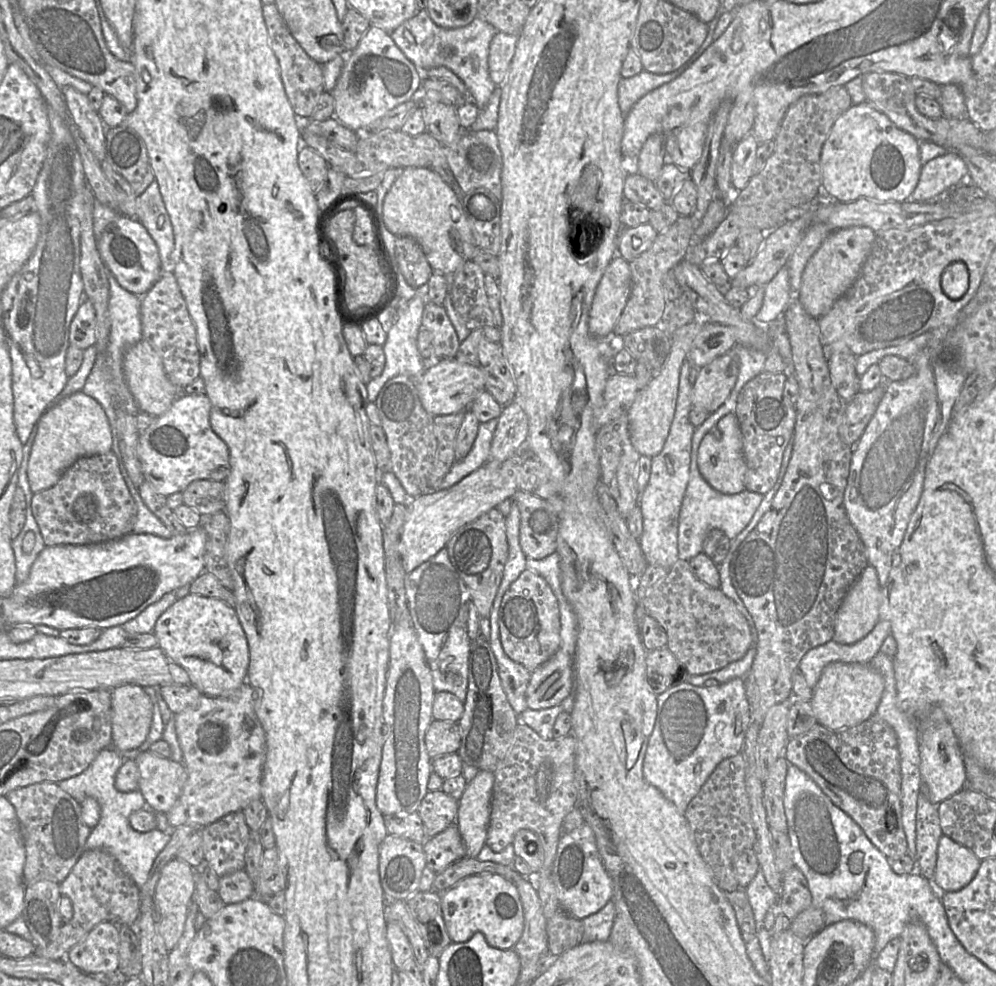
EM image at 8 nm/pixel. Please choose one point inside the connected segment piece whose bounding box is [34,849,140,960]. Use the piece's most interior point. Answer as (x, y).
(100, 890)

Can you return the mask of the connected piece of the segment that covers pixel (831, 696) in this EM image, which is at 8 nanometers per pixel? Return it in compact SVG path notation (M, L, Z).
M832 662L823 669L810 702L818 723L832 730L841 730L875 714L884 688L882 675L869 664Z

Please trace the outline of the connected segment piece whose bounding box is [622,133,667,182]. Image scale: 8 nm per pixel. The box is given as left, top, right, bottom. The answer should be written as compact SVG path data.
M655 133L647 138L636 159L622 156L622 168L627 174L639 173L655 182L666 161L664 137Z

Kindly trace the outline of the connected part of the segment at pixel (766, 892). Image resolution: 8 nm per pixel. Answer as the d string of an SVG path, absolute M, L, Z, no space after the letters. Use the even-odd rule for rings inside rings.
M760 869L745 888L745 892L753 910L758 933L758 930L764 924L765 916L769 908L778 901L778 894L768 885Z

